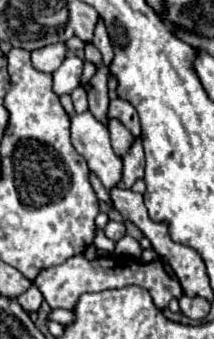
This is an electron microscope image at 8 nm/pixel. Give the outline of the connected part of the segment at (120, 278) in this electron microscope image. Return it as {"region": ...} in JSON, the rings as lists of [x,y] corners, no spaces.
{"region":[[[73,255],[69,257],[65,263],[57,265],[57,267],[49,267],[43,269],[33,285],[41,291],[43,299],[49,303],[51,309],[75,309],[77,301],[83,293],[87,291],[105,291],[109,287],[127,287],[127,285],[139,285],[145,287],[157,309],[167,309],[169,301],[175,297],[179,299],[183,295],[181,285],[165,271],[161,261],[151,261],[151,263],[139,263],[137,259],[119,259],[119,257],[97,257],[93,261],[89,261],[85,255]]]}

